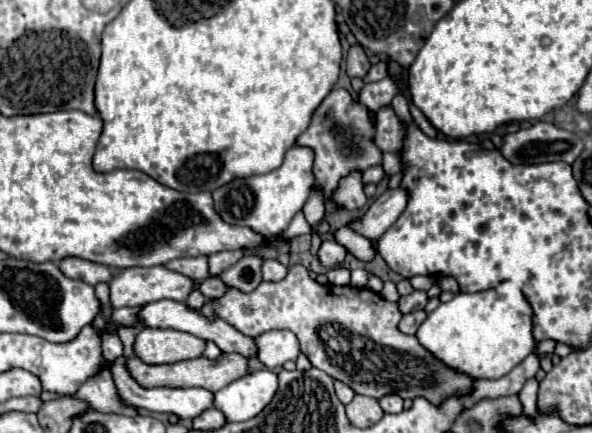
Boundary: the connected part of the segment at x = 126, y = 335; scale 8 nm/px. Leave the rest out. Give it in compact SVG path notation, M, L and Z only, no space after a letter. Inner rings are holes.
M120 326L120 328L118 328L118 332L120 332L118 336L120 336L122 344L124 344L124 354L126 354L126 356L130 356L130 358L134 358L132 344L134 344L134 338L136 338L138 330L140 330L140 328L124 328L124 326Z

